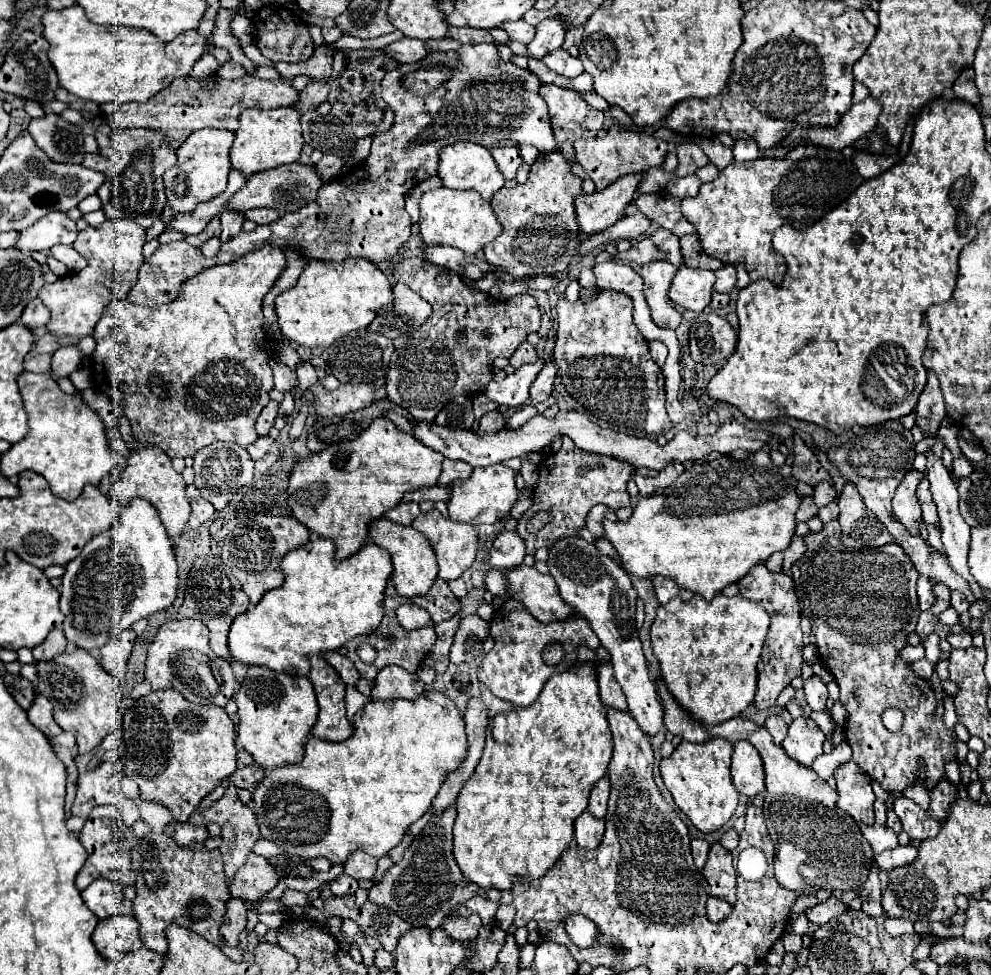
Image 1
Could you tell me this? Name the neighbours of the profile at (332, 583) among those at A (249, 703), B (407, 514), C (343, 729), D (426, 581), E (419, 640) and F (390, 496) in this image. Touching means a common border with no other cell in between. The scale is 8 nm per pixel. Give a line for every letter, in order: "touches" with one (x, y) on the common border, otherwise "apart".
A: touches (278, 671)
B: apart
C: touches (309, 662)
D: touches (387, 552)
E: touches (380, 620)
F: touches (335, 548)

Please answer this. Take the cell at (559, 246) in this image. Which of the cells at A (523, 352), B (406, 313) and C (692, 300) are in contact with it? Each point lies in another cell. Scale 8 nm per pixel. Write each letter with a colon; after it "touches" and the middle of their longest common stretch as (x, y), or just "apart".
A: apart
B: apart
C: apart

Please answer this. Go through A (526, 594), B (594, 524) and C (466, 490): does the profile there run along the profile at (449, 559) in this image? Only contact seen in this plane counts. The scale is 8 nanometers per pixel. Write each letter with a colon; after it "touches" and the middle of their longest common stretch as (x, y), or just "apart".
A: apart
B: apart
C: touches (462, 521)

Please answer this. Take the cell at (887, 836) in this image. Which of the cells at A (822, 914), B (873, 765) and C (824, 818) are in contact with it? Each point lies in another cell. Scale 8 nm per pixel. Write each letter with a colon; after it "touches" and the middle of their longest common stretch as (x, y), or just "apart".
A: apart
B: apart
C: touches (865, 839)

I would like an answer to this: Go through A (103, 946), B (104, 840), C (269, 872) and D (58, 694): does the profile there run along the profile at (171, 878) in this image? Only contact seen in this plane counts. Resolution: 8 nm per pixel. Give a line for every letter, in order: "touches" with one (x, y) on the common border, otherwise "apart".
A: touches (139, 925)
B: touches (133, 866)
C: touches (229, 889)
D: apart

